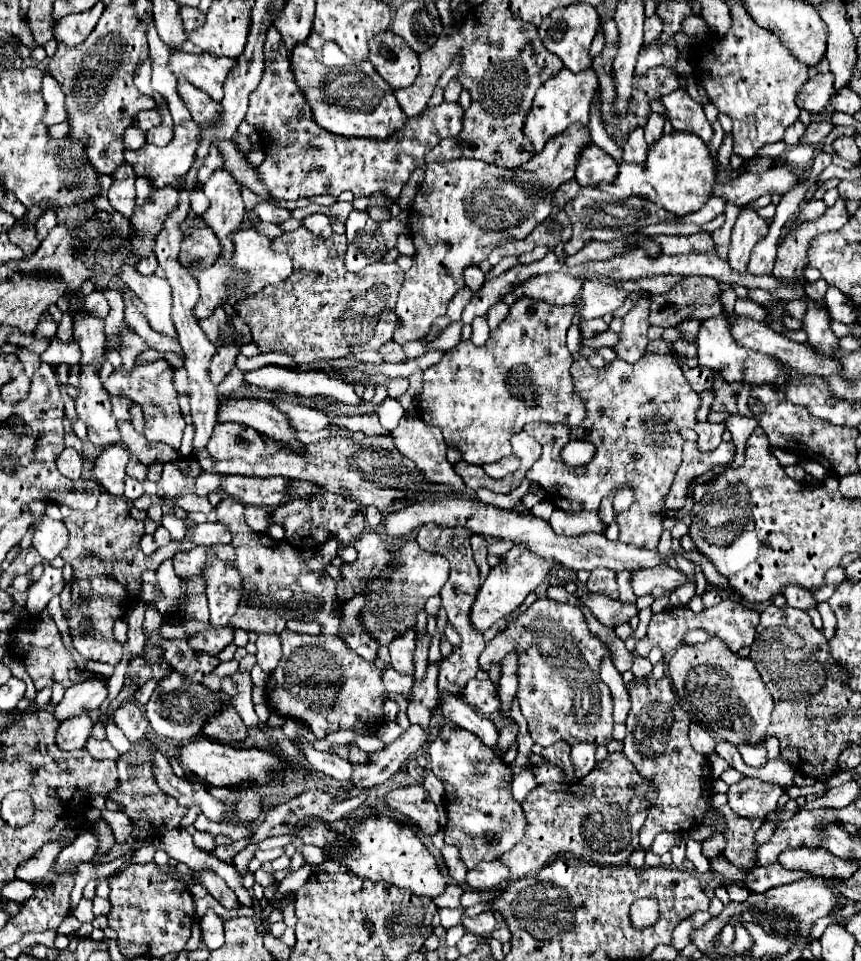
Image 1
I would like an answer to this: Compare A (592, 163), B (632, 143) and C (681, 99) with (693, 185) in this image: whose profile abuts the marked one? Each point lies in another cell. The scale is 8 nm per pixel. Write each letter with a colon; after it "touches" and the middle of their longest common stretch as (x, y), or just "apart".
A: touches (613, 178)
B: touches (636, 163)
C: touches (693, 133)

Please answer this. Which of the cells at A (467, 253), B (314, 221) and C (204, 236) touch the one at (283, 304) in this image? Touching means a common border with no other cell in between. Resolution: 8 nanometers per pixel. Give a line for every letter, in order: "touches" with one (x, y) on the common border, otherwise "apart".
A: touches (395, 306)
B: touches (315, 234)
C: apart

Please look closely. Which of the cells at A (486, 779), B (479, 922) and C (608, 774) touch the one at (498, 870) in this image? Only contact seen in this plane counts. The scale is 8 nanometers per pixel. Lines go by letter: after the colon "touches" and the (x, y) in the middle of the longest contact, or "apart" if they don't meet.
A: touches (483, 861)
B: apart
C: touches (507, 867)

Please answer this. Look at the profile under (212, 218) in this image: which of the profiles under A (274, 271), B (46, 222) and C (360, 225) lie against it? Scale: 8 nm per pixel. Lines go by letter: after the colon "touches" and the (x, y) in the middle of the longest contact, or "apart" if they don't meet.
A: touches (230, 240)
B: apart
C: apart

